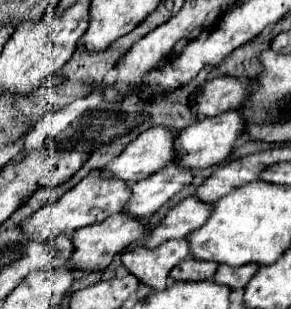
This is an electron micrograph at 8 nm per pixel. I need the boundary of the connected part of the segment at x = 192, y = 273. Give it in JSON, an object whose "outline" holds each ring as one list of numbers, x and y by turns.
{"outline":[[183,259,177,267,173,267,171,277,177,281,203,281,203,279,211,279,217,271,219,263,201,263,201,259]]}

